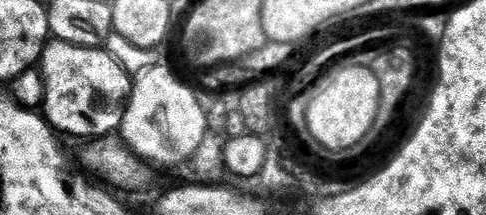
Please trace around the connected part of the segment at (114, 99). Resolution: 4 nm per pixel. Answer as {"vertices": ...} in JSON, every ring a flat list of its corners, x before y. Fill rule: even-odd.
{"vertices":[[52,39,43,49,41,71,45,86,41,112,56,133,64,137,94,138,122,129,127,102,131,99,133,76,102,47,86,48]]}

